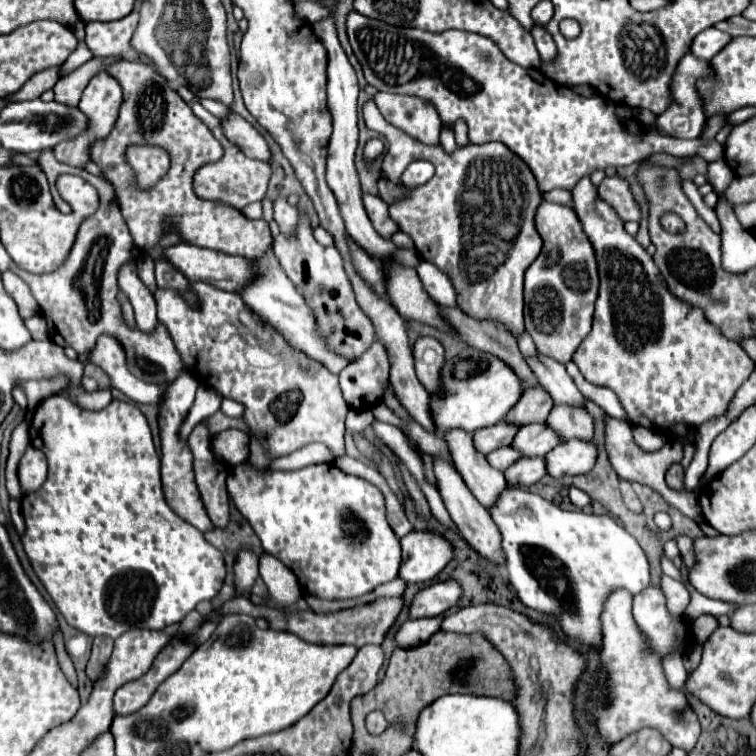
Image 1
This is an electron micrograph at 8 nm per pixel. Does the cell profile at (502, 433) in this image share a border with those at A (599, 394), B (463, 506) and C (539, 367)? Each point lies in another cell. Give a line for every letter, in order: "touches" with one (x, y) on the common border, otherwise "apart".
A: apart
B: apart
C: apart

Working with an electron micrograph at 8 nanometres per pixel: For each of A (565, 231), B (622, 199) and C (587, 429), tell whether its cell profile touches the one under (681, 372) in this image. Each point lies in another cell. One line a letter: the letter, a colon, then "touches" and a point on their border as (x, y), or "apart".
A: touches (598, 275)
B: touches (609, 206)
C: apart

